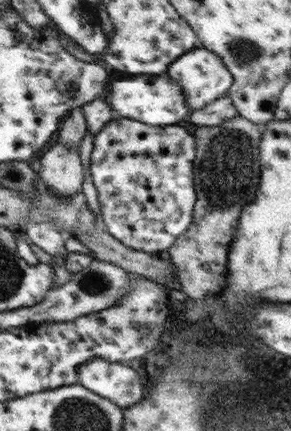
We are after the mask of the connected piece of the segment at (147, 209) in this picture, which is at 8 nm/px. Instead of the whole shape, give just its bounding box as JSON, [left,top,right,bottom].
[91,117,199,255]

